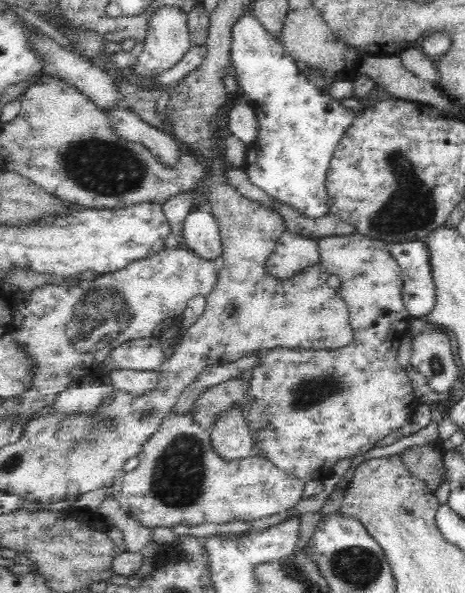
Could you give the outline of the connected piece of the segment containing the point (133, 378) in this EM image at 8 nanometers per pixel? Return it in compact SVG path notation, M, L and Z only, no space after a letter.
M116 370L109 373L114 388L124 390L131 397L141 398L150 393L159 382L157 370L130 371Z

